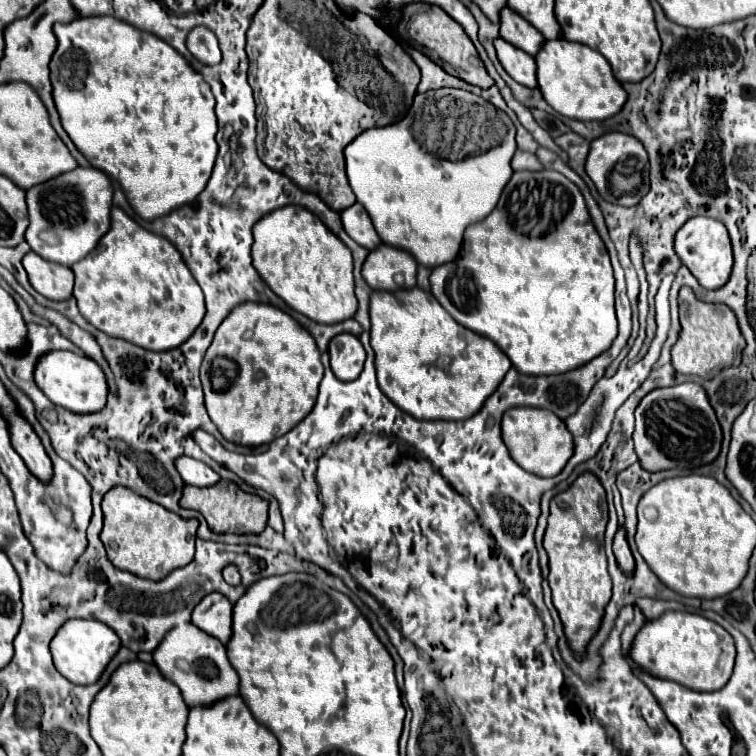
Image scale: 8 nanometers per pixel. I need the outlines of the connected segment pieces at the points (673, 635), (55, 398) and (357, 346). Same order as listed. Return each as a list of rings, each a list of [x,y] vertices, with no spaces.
[[[668,611],[662,617],[648,621],[636,635],[632,647],[632,659],[642,671],[660,679],[672,679],[694,691],[722,689],[732,675],[734,657],[734,639],[726,629],[702,615],[682,611]]]
[[[50,351],[40,357],[34,371],[34,379],[42,393],[54,403],[74,413],[98,413],[106,407],[108,383],[106,375],[96,361],[86,355],[76,355],[70,351]]]
[[[342,333],[330,341],[330,365],[340,381],[352,381],[362,373],[366,351],[356,335]]]

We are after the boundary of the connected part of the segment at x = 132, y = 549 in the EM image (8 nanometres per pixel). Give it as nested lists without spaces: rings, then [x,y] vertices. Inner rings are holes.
[[[126,487],[110,489],[104,495],[102,511],[104,529],[100,539],[114,567],[142,579],[160,581],[168,577],[174,569],[184,567],[194,559],[194,539],[198,529],[196,519],[182,519],[176,513],[136,495]]]

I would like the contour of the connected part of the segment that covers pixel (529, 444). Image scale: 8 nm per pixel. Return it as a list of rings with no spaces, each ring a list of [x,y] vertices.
[[[514,407],[502,417],[502,439],[512,455],[512,459],[528,473],[540,477],[558,475],[574,453],[574,441],[564,421],[560,421],[552,411],[536,407]]]

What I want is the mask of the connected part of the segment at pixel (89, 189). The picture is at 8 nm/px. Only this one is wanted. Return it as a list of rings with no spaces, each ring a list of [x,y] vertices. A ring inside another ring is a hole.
[[[78,167],[72,173],[64,173],[60,177],[54,177],[52,181],[46,181],[44,185],[36,185],[28,189],[26,203],[28,203],[30,225],[26,229],[26,243],[42,259],[54,261],[66,267],[84,259],[110,229],[112,191],[114,189],[112,189],[108,175],[92,167]],[[42,229],[54,229],[60,235],[62,243],[56,247],[44,245],[38,239],[38,233]]]

